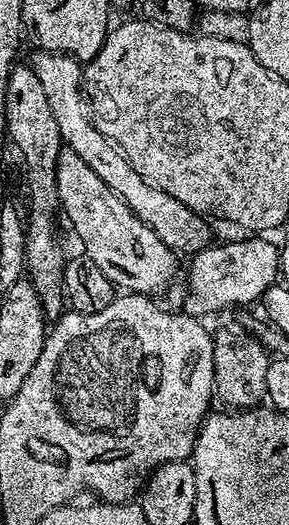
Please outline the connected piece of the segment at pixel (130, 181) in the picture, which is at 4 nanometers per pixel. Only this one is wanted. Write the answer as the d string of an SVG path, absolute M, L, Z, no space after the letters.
M34 50L31 66L35 77L43 84L43 93L47 96L47 102L51 104L51 113L55 113L55 121L59 121L59 133L61 142L66 148L74 150L80 160L96 173L108 189L114 191L131 212L143 221L143 225L149 226L155 231L159 240L170 250L180 253L185 257L192 257L203 248L210 246L209 223L206 216L198 211L191 210L183 201L175 201L163 189L155 189L155 185L147 185L139 173L127 161L127 157L117 144L111 142L93 124L92 114L87 110L86 100L83 98L83 67L78 60L69 55L59 55L55 51Z

